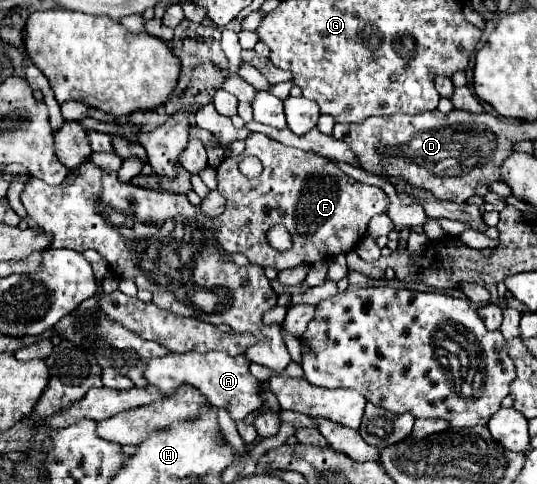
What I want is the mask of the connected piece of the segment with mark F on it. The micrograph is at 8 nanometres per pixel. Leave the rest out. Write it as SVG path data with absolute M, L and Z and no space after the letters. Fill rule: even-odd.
M251 133L247 137L247 147L245 147L245 151L241 155L223 159L223 163L217 167L217 179L219 179L217 191L227 201L225 211L215 219L215 227L219 229L217 241L221 243L221 247L227 253L237 253L239 251L239 253L247 255L247 259L251 263L257 263L261 267L275 267L277 271L295 269L295 267L299 267L303 263L313 265L315 261L331 259L335 255L351 251L367 235L369 219L373 215L377 215L377 213L385 213L387 207L389 207L389 199L383 193L383 189L351 179L333 161L329 161L329 159L325 159L325 157L313 153L313 151L285 147L285 145L265 137L261 133ZM249 155L257 157L263 163L263 173L259 177L255 177L255 179L243 177L239 173L239 169L237 169L239 161L249 157ZM273 225L285 225L291 231L293 247L289 251L277 251L267 243L265 233Z

